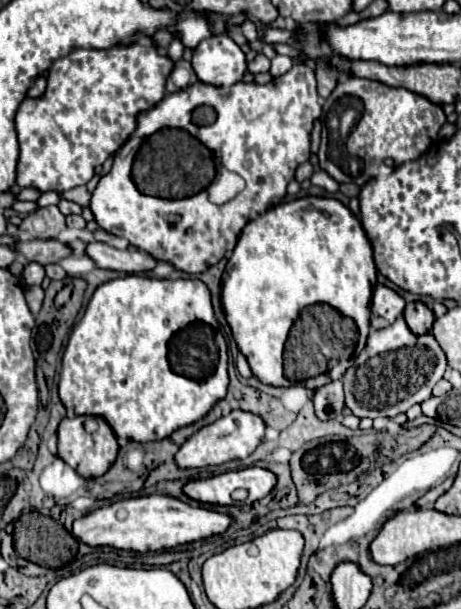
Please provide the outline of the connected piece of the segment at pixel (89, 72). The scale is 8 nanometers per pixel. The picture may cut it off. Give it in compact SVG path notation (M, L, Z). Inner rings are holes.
M152 42L116 44L106 50L74 48L48 70L48 86L40 98L22 100L16 114L20 156L16 184L20 188L70 190L86 184L94 168L114 154L138 126L138 112L154 108L166 96L166 78L174 62L158 54Z

